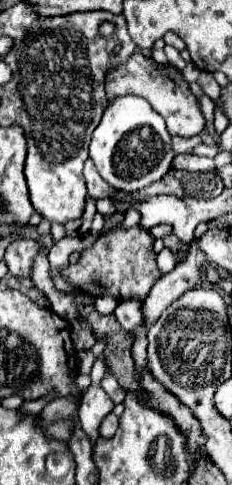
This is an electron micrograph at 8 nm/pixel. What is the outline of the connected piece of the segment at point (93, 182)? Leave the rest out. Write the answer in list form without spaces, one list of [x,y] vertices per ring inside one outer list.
[[[90,159],[84,163],[84,179],[86,179],[86,185],[88,185],[90,197],[100,199],[100,197],[108,197],[108,193],[114,191],[114,189],[110,189],[110,185],[106,185],[102,181],[102,177],[98,175],[98,171],[94,169],[94,163]]]

